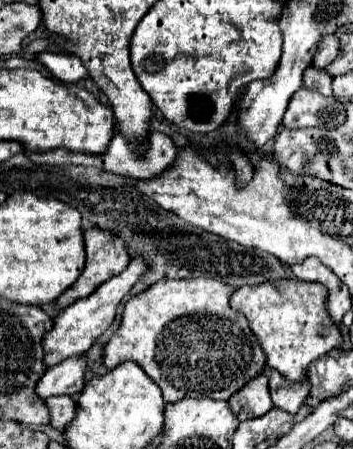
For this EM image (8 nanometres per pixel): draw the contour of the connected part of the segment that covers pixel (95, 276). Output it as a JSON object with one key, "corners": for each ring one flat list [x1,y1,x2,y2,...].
{"corners":[[92,226,88,230,84,230,84,244,86,244,86,268,80,274,80,278,76,280,76,284,72,284,72,288,68,288,68,292,64,292,64,296,60,296,60,300,56,300,58,308,66,308,72,302,90,296,100,284,104,284,106,280,110,280,112,276,120,274,128,262,130,262,130,252,128,246,122,238,118,238,112,230,108,228,100,228,100,226]]}

